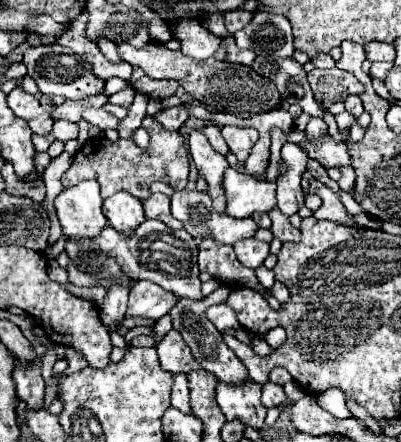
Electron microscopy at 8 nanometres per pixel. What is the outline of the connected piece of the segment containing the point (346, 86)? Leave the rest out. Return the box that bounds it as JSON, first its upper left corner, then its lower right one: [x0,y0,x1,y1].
[308,68,364,108]

